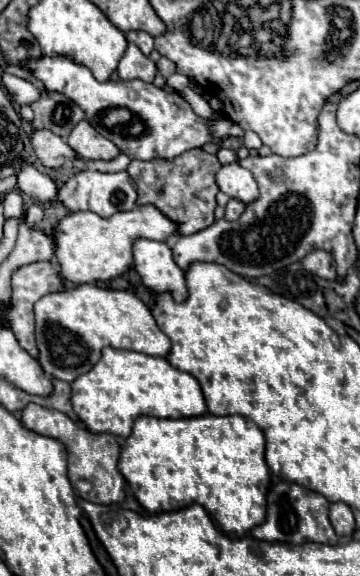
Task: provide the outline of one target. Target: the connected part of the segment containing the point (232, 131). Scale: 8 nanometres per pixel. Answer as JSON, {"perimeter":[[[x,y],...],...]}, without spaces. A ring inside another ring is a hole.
{"perimeter":[[[229,119],[224,120],[209,120],[208,127],[210,129],[211,135],[216,139],[228,137],[242,137],[244,136],[244,131],[234,122]]]}

